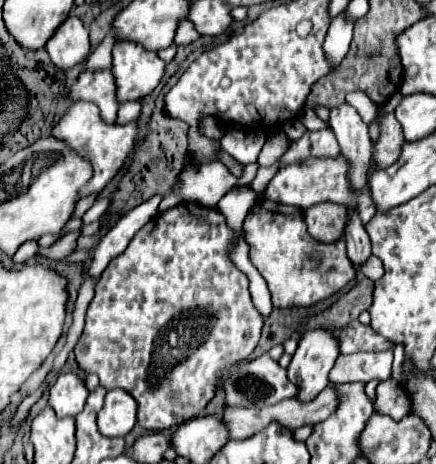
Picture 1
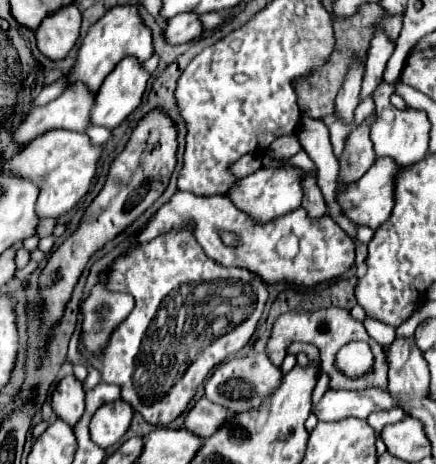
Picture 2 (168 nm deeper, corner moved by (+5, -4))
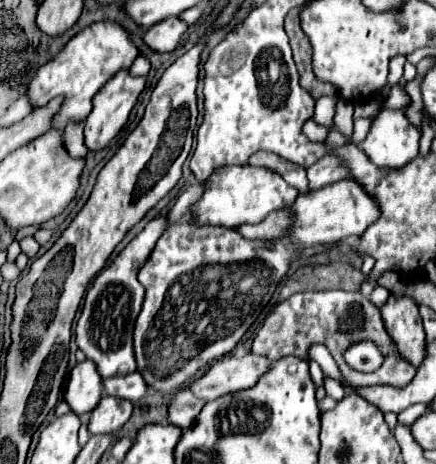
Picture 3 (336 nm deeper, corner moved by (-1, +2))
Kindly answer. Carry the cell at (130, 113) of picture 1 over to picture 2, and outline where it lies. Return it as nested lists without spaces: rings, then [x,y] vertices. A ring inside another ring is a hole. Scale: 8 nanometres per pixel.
[[[91,125],[91,129],[87,129],[85,133],[89,135],[93,145],[103,145],[111,137],[111,131],[107,131],[105,127],[95,127],[95,125]]]

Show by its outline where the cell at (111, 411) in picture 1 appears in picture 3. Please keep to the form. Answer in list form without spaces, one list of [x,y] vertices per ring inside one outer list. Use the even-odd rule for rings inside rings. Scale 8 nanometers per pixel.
[[[103,397],[99,405],[91,411],[89,433],[111,435],[117,433],[131,417],[133,403],[121,397]]]

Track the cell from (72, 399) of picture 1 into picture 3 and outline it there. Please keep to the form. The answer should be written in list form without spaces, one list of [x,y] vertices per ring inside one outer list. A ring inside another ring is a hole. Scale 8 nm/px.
[[[89,359],[71,369],[63,397],[71,411],[77,415],[95,409],[101,399],[101,377]]]

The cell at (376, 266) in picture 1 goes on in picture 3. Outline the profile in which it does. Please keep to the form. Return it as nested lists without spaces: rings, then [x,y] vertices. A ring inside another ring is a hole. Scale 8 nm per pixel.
[[[321,97],[317,99],[315,103],[315,115],[313,115],[313,121],[317,125],[323,125],[327,129],[333,127],[333,113],[335,113],[335,97]]]

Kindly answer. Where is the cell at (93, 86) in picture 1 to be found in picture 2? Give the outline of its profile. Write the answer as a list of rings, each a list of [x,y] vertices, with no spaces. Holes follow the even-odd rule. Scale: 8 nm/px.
[[[81,83],[71,85],[45,107],[33,107],[27,117],[15,127],[13,141],[19,147],[25,147],[29,141],[51,129],[69,129],[83,133],[91,125],[89,111],[93,107],[93,99],[95,95],[85,91]]]

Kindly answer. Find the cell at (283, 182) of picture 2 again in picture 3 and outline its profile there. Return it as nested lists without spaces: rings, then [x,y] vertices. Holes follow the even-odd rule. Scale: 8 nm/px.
[[[227,165],[217,169],[207,179],[207,189],[203,197],[191,207],[191,215],[195,215],[197,225],[223,225],[235,227],[243,223],[259,223],[271,211],[287,209],[295,203],[299,191],[283,181],[275,171],[253,167],[253,165]]]

